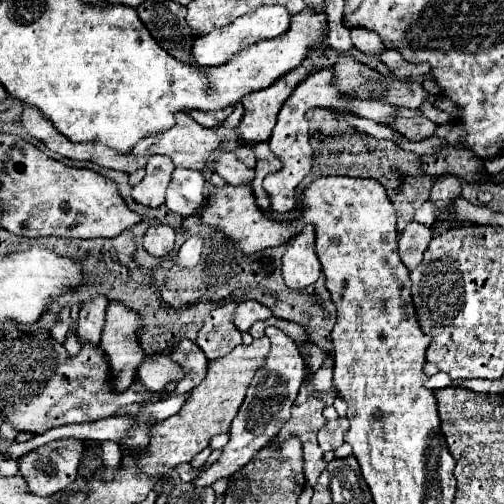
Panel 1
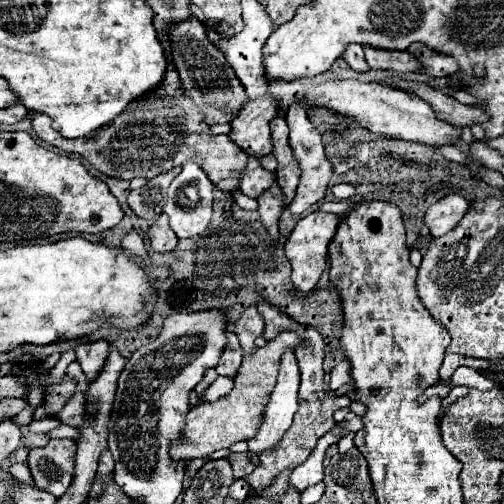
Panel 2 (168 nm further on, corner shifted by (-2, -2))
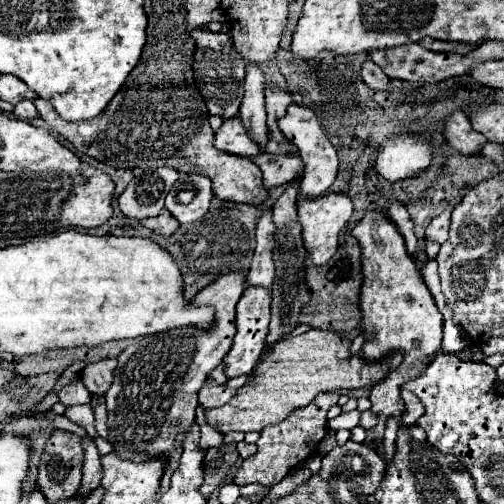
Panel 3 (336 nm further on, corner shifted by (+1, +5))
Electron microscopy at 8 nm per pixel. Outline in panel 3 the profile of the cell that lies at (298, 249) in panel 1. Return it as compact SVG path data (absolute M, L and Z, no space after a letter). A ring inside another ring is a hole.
M328 193L322 197L298 197L298 221L302 225L304 247L314 265L324 265L338 249L338 233L352 215L352 201L346 193Z

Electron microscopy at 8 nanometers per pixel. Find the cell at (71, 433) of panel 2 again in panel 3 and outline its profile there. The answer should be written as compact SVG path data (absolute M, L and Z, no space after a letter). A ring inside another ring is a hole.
M82 439L84 451L86 451L86 461L84 461L84 475L82 475L82 485L76 493L76 497L86 497L90 491L94 491L100 485L102 479L102 465L100 465L100 455L92 439Z

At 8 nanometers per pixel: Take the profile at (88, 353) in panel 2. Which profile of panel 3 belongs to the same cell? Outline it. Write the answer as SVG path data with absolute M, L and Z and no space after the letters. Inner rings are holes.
M104 359L100 363L90 363L86 365L86 369L82 371L82 383L86 385L86 389L94 395L104 395L112 381L114 381L114 369L116 369L118 361L116 359Z

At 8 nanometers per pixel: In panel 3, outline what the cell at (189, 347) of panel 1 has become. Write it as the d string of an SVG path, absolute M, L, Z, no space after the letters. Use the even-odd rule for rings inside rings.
M206 381L204 387L202 387L200 393L198 393L198 401L200 401L200 405L202 405L204 409L222 407L236 391L238 391L238 389L230 389L228 385L226 385L226 389L224 389L224 385L214 385L212 381Z

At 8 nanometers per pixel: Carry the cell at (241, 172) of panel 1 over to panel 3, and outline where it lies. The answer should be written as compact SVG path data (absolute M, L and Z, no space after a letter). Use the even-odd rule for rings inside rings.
M260 153L258 157L254 157L254 161L262 169L266 189L288 185L304 175L304 161L298 155Z

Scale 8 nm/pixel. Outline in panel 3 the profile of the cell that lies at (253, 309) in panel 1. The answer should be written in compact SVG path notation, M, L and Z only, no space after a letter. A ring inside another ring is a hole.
M248 287L244 291L244 297L238 301L236 307L236 337L234 343L230 347L230 351L226 353L226 357L222 359L222 363L226 365L226 377L238 377L238 375L248 375L252 373L252 367L258 363L262 349L264 349L264 337L268 333L268 323L270 323L270 291L266 287Z

